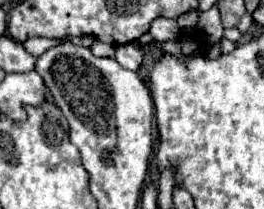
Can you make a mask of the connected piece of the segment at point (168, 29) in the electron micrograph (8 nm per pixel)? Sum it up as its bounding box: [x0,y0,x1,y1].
[148,16,178,42]

